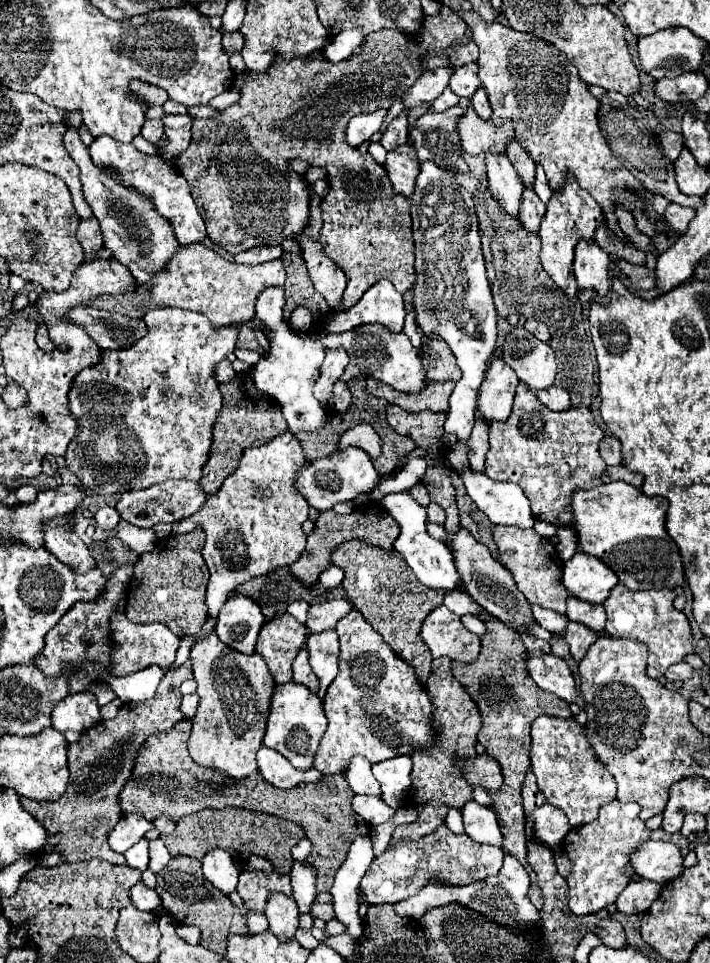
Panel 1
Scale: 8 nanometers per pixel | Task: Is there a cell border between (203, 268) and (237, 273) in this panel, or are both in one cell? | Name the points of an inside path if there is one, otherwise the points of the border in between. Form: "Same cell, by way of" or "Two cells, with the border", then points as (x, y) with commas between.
Same cell, by way of (222, 270)

